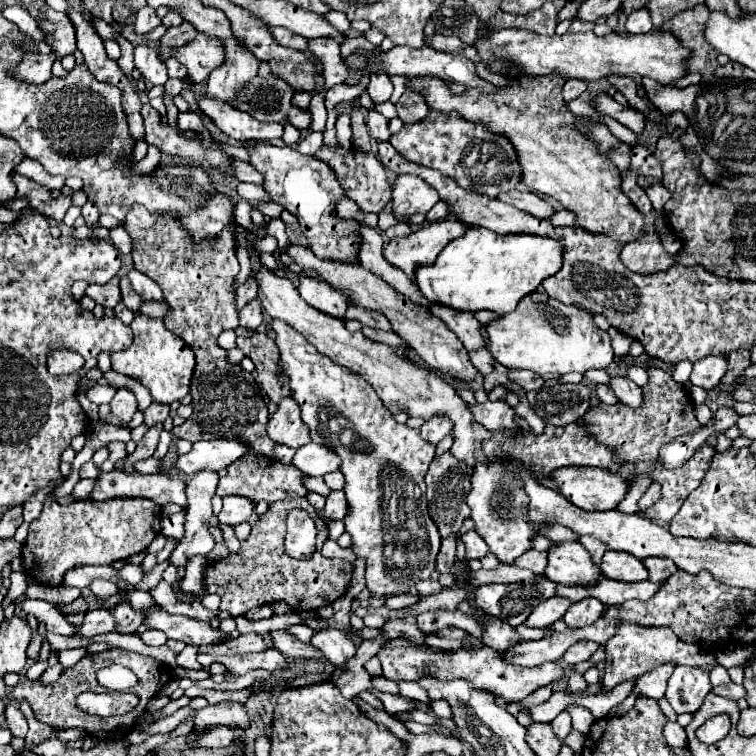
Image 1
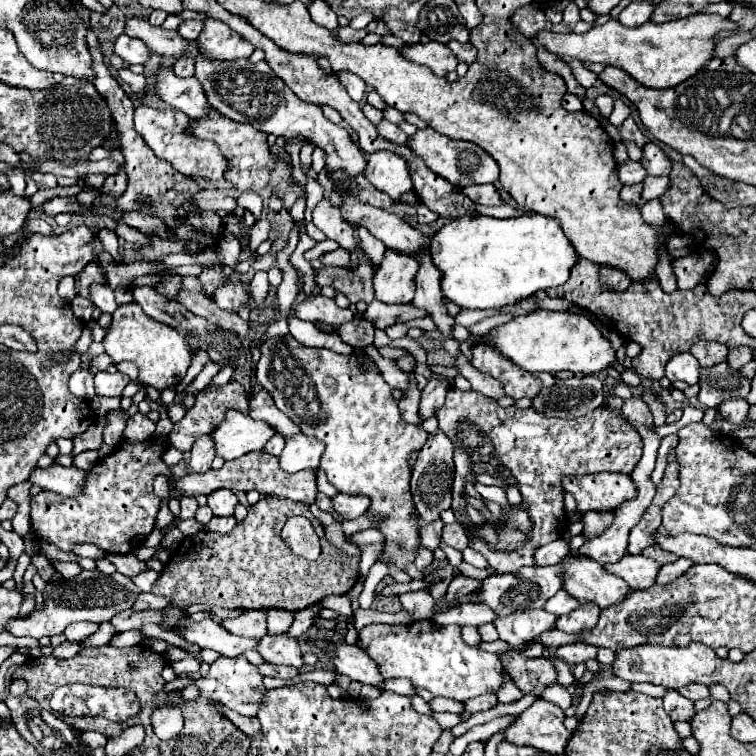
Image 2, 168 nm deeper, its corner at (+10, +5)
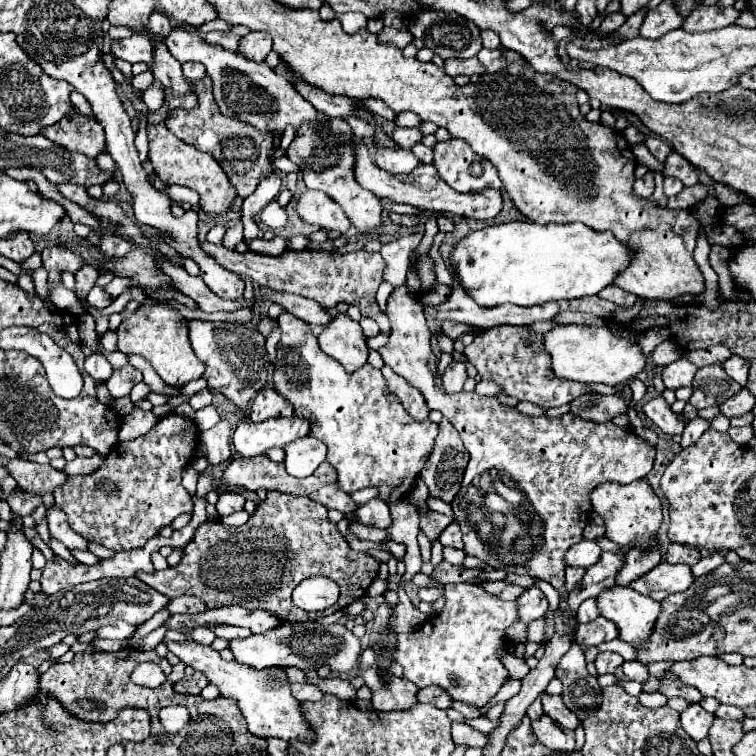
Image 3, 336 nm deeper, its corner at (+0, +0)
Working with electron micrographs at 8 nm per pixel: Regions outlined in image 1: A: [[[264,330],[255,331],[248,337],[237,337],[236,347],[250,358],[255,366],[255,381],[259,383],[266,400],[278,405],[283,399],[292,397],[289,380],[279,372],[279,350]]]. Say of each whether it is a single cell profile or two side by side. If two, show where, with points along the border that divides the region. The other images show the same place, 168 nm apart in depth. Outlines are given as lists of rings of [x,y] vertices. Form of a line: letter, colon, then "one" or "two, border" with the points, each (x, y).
A: one

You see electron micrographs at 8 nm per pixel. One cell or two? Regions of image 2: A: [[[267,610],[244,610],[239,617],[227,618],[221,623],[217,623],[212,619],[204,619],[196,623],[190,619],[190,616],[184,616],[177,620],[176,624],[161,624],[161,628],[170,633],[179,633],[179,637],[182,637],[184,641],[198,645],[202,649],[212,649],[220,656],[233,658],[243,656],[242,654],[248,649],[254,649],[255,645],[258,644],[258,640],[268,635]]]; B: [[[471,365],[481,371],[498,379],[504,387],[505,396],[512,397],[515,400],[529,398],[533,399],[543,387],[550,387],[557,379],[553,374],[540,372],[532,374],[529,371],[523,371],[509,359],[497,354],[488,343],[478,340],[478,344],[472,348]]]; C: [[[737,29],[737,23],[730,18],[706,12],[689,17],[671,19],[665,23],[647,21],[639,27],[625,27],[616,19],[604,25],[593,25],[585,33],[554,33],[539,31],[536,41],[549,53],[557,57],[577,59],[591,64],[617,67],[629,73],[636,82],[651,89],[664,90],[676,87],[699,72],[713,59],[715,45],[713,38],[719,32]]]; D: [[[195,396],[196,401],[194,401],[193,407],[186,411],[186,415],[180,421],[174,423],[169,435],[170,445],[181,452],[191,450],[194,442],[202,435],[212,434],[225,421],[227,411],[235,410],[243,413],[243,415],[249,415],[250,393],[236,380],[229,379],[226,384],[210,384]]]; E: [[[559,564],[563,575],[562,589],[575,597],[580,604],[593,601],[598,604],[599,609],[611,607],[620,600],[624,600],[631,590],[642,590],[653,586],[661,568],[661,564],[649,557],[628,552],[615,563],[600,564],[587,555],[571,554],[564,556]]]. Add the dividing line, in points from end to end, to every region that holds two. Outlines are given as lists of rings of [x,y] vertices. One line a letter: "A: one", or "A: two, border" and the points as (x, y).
A: two, border (221, 623), (234, 634), (258, 639)
B: one
C: one
D: one
E: two, border (602, 564), (608, 572), (619, 576), (631, 589)

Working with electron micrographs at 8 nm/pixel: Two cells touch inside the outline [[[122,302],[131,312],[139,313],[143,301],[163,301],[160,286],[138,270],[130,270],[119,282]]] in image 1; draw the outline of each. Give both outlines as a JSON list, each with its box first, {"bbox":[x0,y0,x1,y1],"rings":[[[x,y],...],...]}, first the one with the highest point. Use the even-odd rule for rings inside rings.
[{"bbox":[127,270,163,301],"rings":[[[130,270],[127,279],[131,282],[132,289],[142,297],[143,301],[163,301],[163,292],[160,286],[138,270]]]},{"bbox":[119,276,143,313],"rings":[[[122,276],[119,282],[122,302],[131,312],[139,313],[139,309],[143,303],[142,297],[138,295],[131,287],[131,282],[127,276]]]}]

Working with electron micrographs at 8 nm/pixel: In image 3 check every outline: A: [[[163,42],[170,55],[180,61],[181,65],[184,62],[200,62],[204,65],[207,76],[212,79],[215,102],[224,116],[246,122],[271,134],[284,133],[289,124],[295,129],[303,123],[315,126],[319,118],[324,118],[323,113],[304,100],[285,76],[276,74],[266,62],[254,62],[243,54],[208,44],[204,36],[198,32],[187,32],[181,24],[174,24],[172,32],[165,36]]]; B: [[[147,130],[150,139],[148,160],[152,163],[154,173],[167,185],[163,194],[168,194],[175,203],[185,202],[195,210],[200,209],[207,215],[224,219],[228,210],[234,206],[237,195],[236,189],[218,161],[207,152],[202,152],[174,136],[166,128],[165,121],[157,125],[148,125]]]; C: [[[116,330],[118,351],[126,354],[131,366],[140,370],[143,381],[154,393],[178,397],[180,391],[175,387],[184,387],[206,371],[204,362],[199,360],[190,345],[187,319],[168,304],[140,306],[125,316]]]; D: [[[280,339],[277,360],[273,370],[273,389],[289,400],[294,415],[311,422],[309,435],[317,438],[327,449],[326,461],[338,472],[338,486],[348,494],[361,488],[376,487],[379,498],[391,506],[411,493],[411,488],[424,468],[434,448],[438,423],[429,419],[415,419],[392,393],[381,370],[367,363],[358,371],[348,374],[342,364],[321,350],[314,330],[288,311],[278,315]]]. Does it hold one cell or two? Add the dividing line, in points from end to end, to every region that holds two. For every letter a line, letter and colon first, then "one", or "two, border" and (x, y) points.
A: one
B: two, border (167, 185), (179, 184), (193, 189), (199, 195), (198, 208)
C: two, border (127, 355), (130, 353), (141, 355), (166, 383), (174, 387)
D: one

